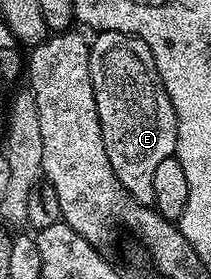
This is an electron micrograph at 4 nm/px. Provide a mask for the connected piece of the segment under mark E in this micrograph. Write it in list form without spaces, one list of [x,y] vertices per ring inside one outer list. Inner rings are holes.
[[[99,31],[89,44],[89,68],[107,161],[111,161],[115,177],[119,177],[119,183],[127,189],[129,196],[144,207],[152,207],[155,201],[155,169],[161,162],[174,158],[177,149],[177,114],[159,77],[159,69],[155,69],[155,57],[139,37],[118,31]]]

